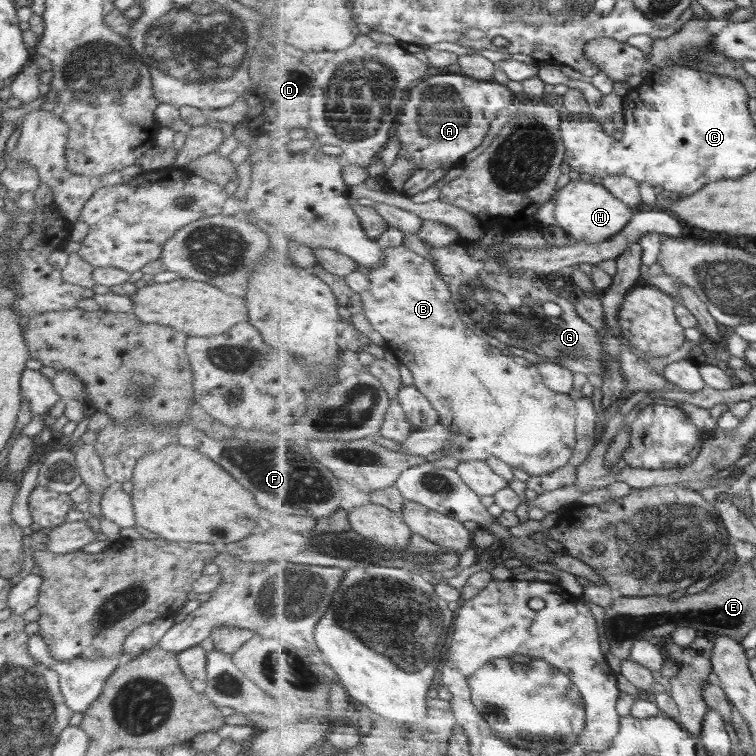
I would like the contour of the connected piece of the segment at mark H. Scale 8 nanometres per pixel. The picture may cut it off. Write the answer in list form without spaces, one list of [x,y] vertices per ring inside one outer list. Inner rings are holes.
[[[581,179],[570,181],[556,197],[555,216],[557,224],[562,225],[574,241],[601,243],[620,234],[632,223],[637,213],[621,198],[616,197],[603,183],[583,182]]]

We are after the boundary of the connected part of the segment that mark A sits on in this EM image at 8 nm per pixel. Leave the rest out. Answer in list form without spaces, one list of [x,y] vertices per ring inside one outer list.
[[[431,74],[423,79],[408,92],[408,102],[404,114],[400,117],[396,136],[402,142],[401,151],[413,162],[416,171],[434,168],[450,170],[463,164],[465,156],[474,152],[484,144],[492,122],[500,116],[502,110],[512,106],[515,93],[496,81],[477,80],[462,74]]]

